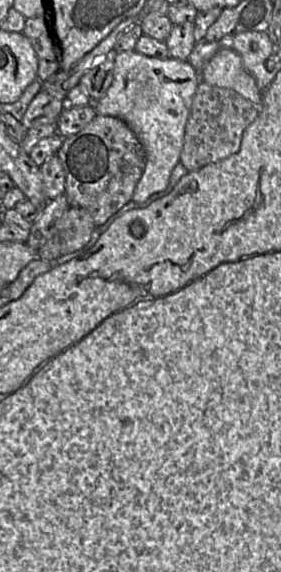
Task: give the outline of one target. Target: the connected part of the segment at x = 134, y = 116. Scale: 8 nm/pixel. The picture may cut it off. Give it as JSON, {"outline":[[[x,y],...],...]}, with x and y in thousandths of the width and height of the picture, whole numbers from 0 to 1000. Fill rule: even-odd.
{"outline":[[[445,89],[399,96],[406,103],[402,142],[374,166],[349,175],[342,199],[413,205],[441,212],[505,252],[520,273],[516,295],[470,343],[473,353],[502,355],[594,327],[609,301],[641,280],[658,220],[676,199],[683,173],[712,145],[712,129],[665,105],[612,100],[562,103],[484,89]]]}

